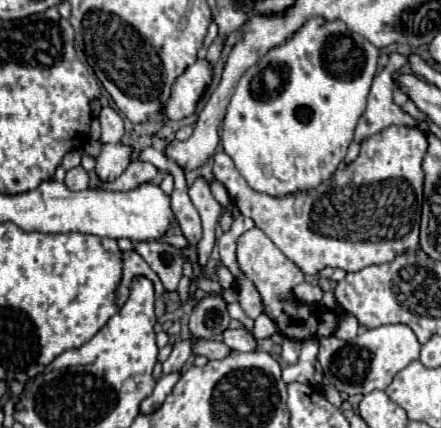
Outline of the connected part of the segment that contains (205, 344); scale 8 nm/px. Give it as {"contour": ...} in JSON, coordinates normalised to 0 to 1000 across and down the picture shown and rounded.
{"contour":[[[449,794],[449,799],[435,799],[435,822],[449,832],[467,832],[476,841],[494,841],[494,836],[508,836],[522,822],[522,813],[508,799]]]}

